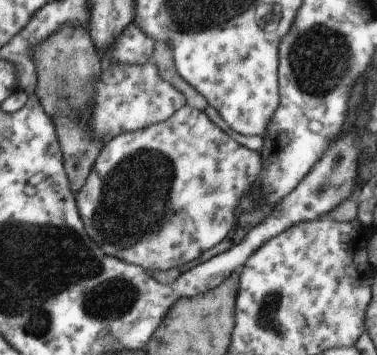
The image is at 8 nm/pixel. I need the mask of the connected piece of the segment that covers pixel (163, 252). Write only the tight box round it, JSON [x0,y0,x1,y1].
[74,105,262,271]

